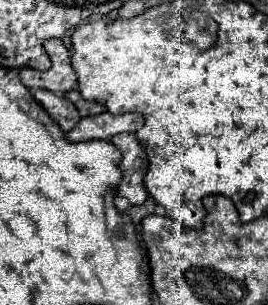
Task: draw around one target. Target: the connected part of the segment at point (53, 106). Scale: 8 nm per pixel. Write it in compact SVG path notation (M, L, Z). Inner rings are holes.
M35 91L33 97L65 133L71 131L71 127L75 127L75 123L79 121L75 105L67 101L63 95L55 95L51 91Z

